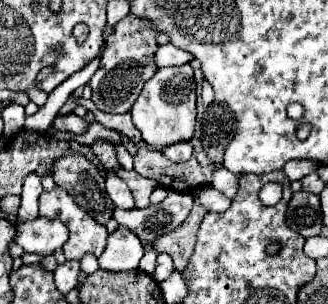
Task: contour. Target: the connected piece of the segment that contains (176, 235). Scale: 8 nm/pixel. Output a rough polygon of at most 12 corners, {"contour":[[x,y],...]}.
{"contour":[[195,200],[177,230],[153,242],[173,258],[177,272],[187,268],[199,224],[209,210]]}

